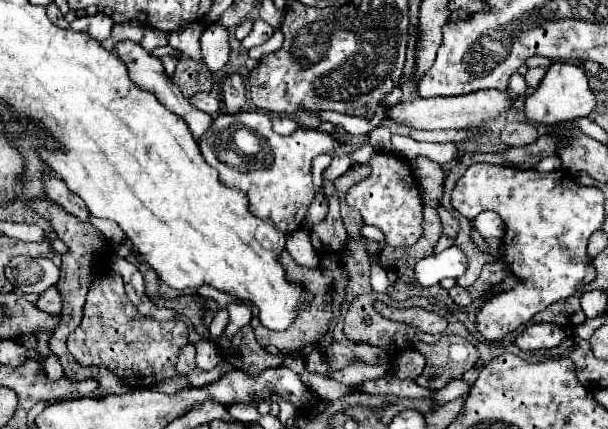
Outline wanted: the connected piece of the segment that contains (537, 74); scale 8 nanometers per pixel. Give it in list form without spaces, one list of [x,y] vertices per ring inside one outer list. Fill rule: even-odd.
[[[530,68],[528,74],[524,76],[524,78],[526,78],[526,84],[528,84],[530,88],[536,88],[536,86],[540,84],[542,78],[544,78],[545,74],[546,68]]]

